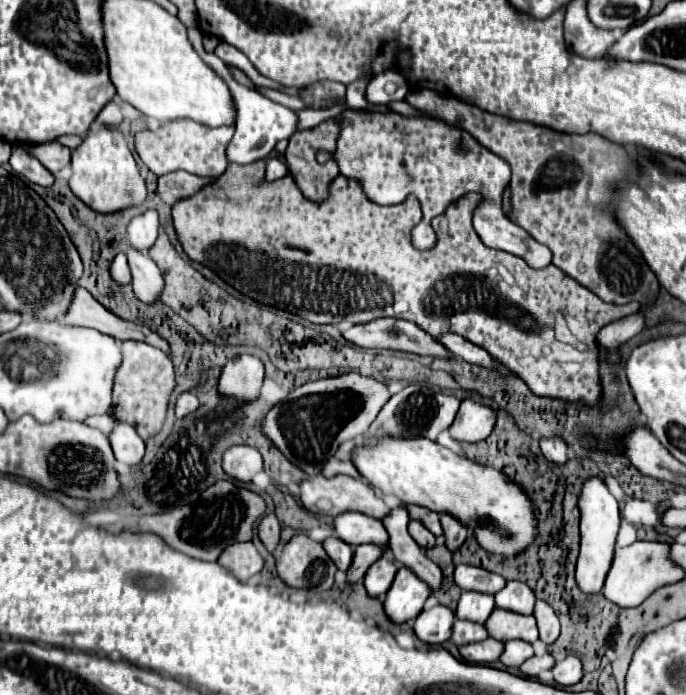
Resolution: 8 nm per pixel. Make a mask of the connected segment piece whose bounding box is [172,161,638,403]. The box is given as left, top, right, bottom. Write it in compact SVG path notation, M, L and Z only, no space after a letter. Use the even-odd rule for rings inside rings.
M264 161L246 167L228 167L224 175L218 177L218 183L206 187L202 195L184 199L172 207L178 239L192 261L210 267L240 293L300 315L312 323L370 323L382 317L396 317L416 323L432 337L438 337L444 331L454 331L486 349L500 365L518 375L538 395L582 399L586 403L598 401L600 379L596 333L606 323L634 313L638 303L604 303L556 265L532 269L524 259L506 251L488 249L470 223L470 211L474 211L476 203L482 199L480 195L468 193L434 217L432 227L438 235L438 243L430 251L418 251L410 241L412 227L422 219L418 199L382 207L366 199L354 179L338 175L328 185L328 197L324 201L312 201L304 197L292 175L274 183L262 183L262 167ZM558 309L564 313L572 335L586 345L584 351L556 341L554 313ZM570 361L580 365L576 375L566 375L560 369L560 363Z

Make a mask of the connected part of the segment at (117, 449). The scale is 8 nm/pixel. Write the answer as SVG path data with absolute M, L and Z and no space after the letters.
M110 411L110 415L114 419L114 429L108 435L108 439L110 439L110 445L112 445L114 457L120 463L126 463L126 465L140 463L142 457L144 457L144 441L140 439L140 435L136 433L136 429L132 425L116 419L112 411Z

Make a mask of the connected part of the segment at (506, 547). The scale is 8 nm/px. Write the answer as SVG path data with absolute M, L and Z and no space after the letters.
M378 435L354 447L352 463L370 485L383 493L390 508L414 504L430 507L432 511L450 511L450 515L458 515L466 525L472 523L472 533L490 553L516 555L534 539L536 523L532 503L526 499L522 487L516 487L516 483L508 481L500 471L472 463L436 441Z

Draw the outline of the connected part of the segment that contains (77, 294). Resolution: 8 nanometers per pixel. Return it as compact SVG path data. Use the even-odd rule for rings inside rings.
M76 287L76 291L72 295L72 303L70 303L66 315L62 317L62 321L66 325L82 325L82 327L98 329L100 333L106 333L106 335L110 335L110 337L114 337L118 341L126 341L126 339L144 341L144 343L154 345L154 347L162 349L164 353L168 353L168 343L160 335L154 335L154 331L150 331L148 327L118 319L114 313L106 311L82 287Z

